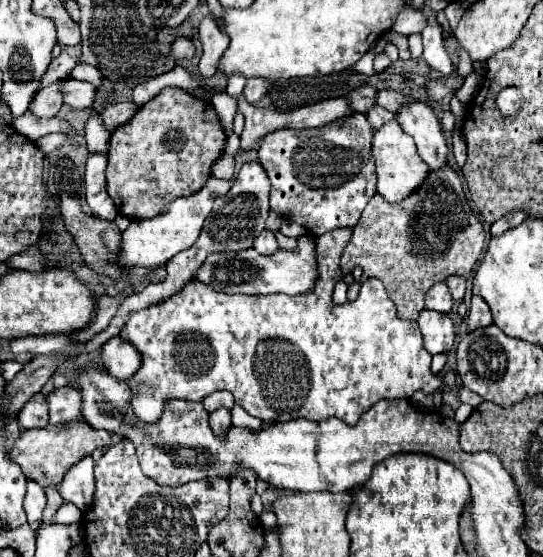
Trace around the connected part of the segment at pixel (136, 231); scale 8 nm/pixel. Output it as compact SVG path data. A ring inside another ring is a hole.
M210 177L206 187L202 187L202 191L190 195L190 197L182 197L182 199L174 199L174 203L170 203L160 215L156 215L154 219L136 219L130 223L130 227L122 233L122 255L118 261L122 261L122 265L126 269L132 267L158 267L168 263L176 253L188 249L194 245L194 241L198 239L204 219L210 215L214 199L222 197L230 191L232 183L230 181L220 181Z

